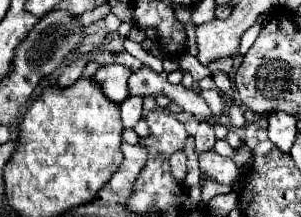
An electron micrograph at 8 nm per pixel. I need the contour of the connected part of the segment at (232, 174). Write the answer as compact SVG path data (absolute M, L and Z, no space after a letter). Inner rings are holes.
M214 151L208 155L202 155L200 159L200 179L210 179L222 185L232 185L236 177L240 175L240 169L236 163L228 157L220 157Z

